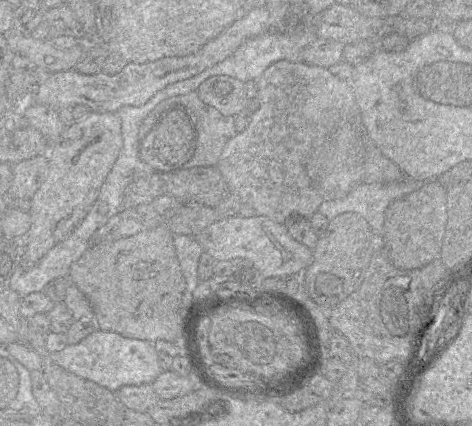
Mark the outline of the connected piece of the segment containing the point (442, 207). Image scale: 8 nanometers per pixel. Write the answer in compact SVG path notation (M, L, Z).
M437 180L424 182L420 189L392 202L385 212L382 246L398 269L419 269L439 258L447 224L447 193Z

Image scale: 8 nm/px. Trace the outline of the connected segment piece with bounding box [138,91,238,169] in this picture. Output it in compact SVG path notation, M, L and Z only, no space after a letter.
M197 91L174 96L160 102L142 122L138 133L139 140L142 141L160 119L175 108L182 108L187 112L196 130L196 145L193 156L182 168L217 166L224 147L229 140L238 134L235 129L235 118L233 116L224 116L217 109L205 104L199 98Z

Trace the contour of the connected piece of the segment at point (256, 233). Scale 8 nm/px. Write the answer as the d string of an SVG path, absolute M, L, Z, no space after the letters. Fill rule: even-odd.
M266 216L220 218L197 236L204 251L217 261L242 259L249 261L265 278L298 275L311 264L313 252L294 240L287 225L280 224Z

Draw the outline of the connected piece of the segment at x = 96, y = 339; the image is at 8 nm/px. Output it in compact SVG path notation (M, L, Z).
M98 328L79 343L68 344L61 351L50 353L49 357L66 371L92 381L113 393L124 386L151 385L162 373L158 352L153 343L127 338L119 333Z

